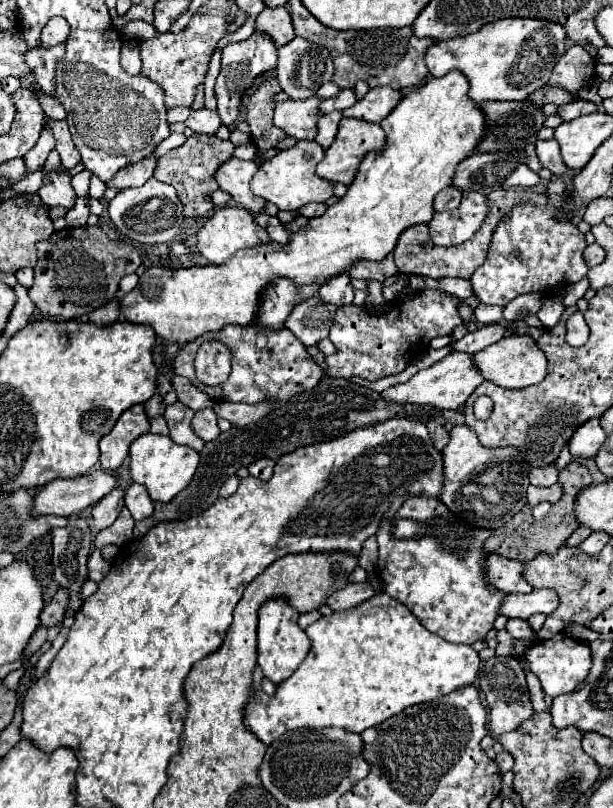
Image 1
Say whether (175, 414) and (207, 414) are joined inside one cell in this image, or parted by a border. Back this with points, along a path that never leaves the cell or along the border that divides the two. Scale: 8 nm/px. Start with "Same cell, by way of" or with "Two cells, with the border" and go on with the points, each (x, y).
Two cells, with the border (193, 412), (192, 431), (205, 442)

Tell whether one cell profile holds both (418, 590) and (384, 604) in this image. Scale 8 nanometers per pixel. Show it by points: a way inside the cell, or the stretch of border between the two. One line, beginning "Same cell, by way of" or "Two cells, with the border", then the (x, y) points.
Two cells, with the border (383, 592), (386, 592), (390, 597), (408, 607), (428, 631), (440, 635), (442, 639), (450, 643), (472, 646)

